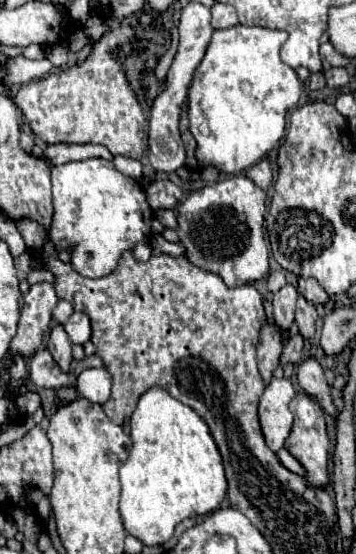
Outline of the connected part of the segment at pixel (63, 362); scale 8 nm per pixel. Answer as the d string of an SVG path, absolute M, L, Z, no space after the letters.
M57 325L57 327L51 331L51 337L49 337L49 345L47 345L47 349L51 351L55 363L61 367L61 371L67 373L69 367L71 367L73 357L71 357L71 343L69 343L67 333L65 333L65 329L63 329L61 325Z

